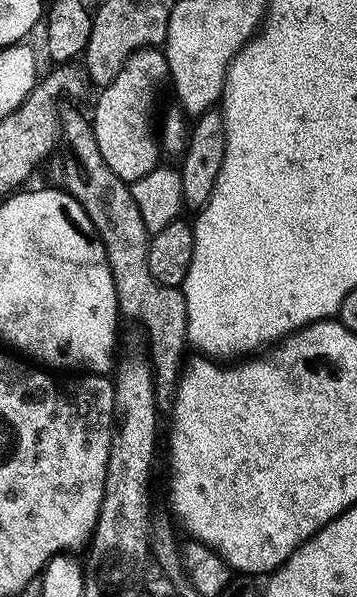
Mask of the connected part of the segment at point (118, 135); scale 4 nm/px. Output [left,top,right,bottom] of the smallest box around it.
[90,47,168,185]

